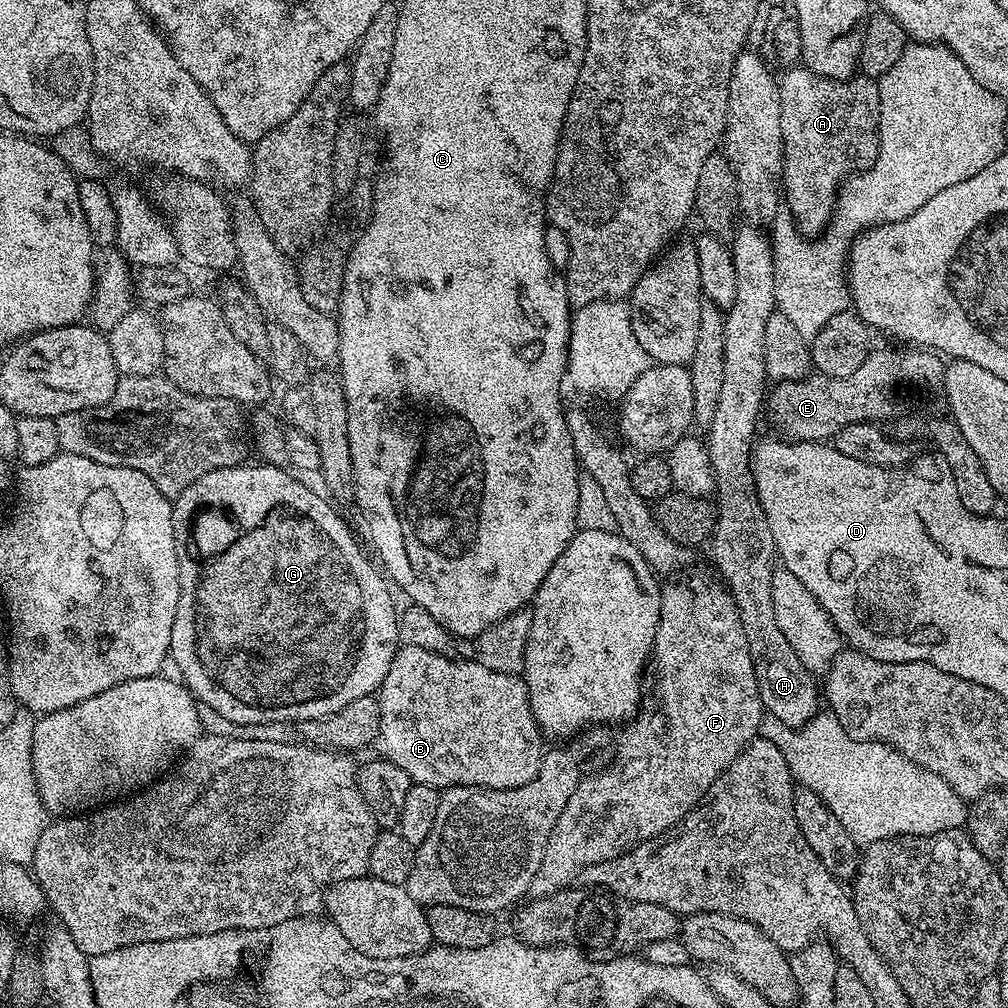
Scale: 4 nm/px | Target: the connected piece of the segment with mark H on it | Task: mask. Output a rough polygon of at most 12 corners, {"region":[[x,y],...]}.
{"region":[[759,227],[730,236],[738,290],[706,430],[710,537],[765,713],[801,728],[822,700],[774,619],[776,547],[750,455],[777,311]]}

